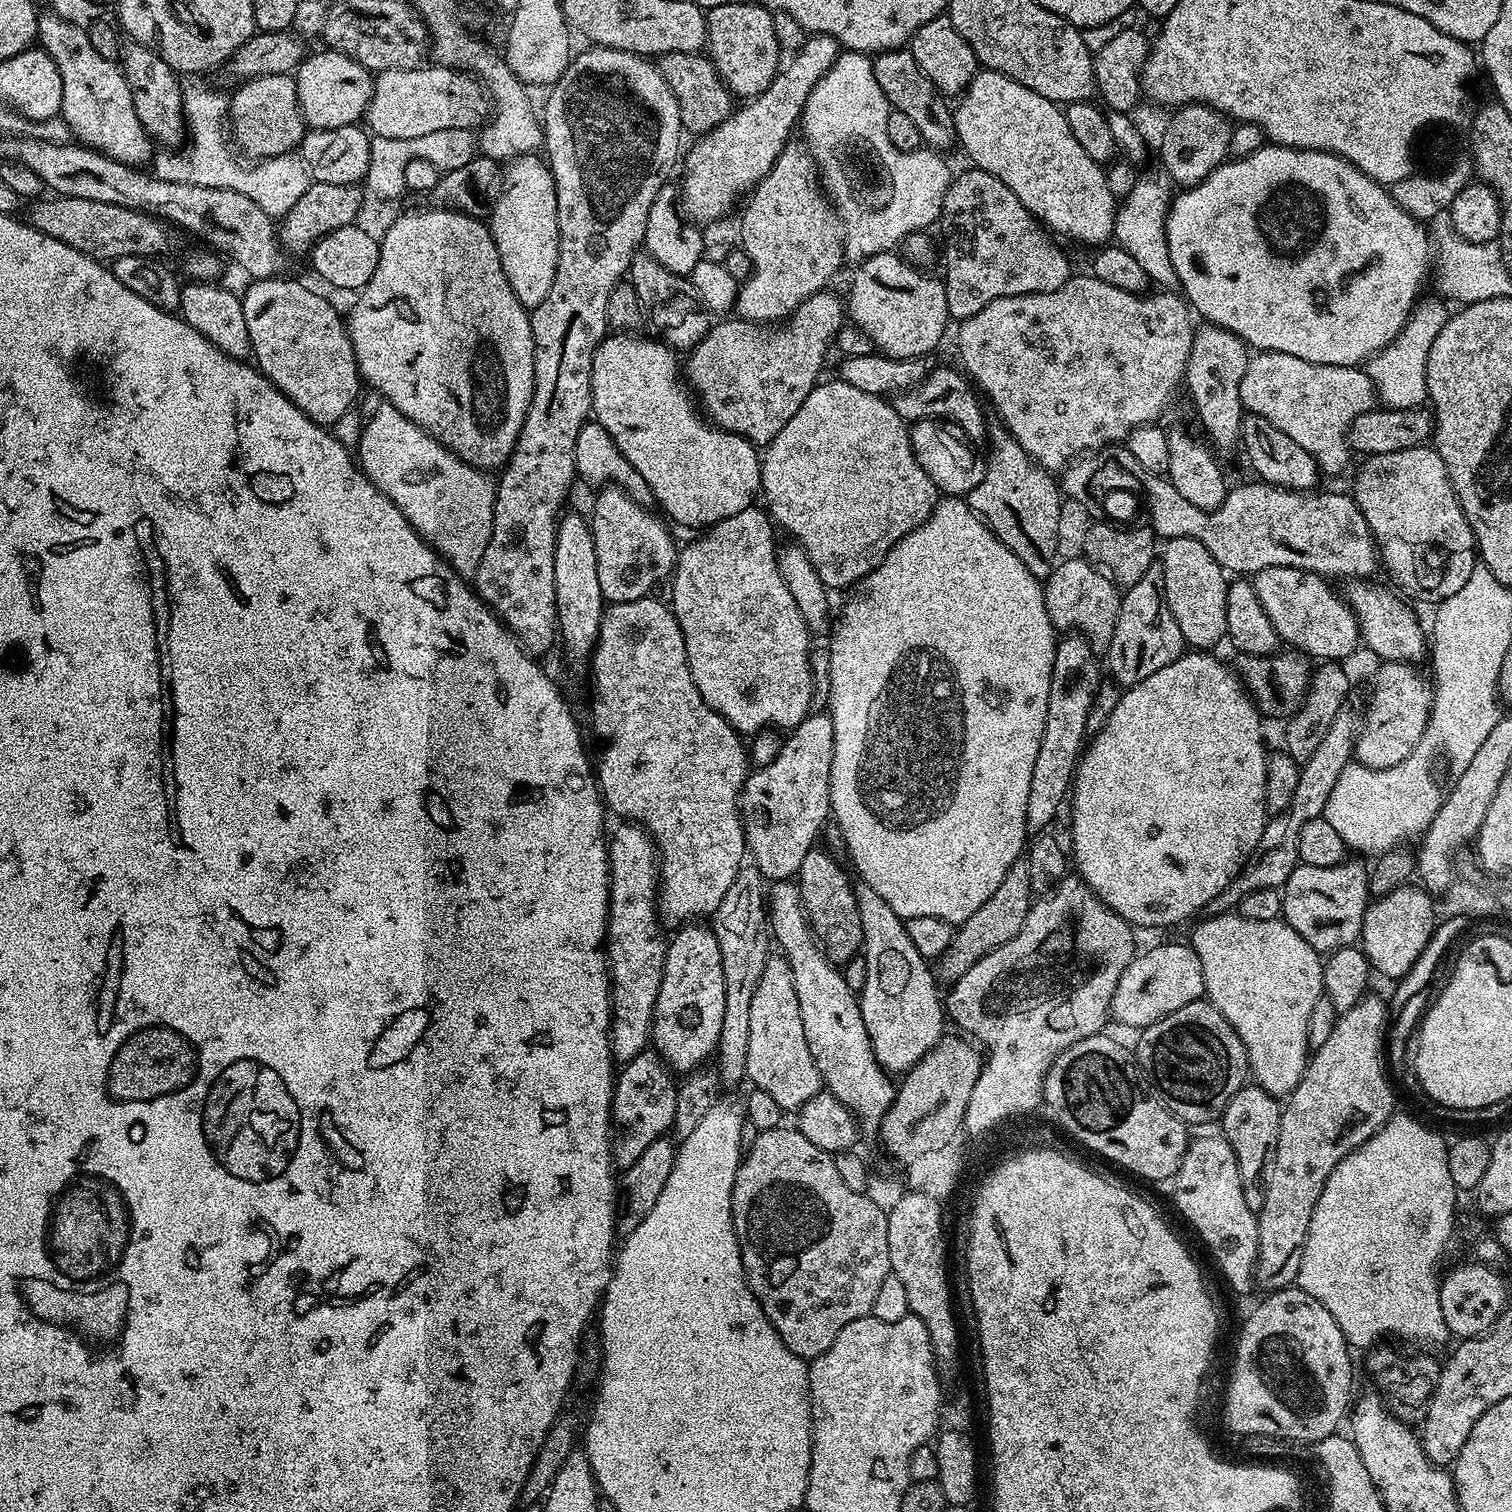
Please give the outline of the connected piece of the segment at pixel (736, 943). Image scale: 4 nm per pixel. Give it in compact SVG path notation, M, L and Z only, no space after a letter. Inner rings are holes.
M745 866L730 882L730 890L716 907L710 920L710 927L718 938L718 950L722 950L722 978L726 978L726 1014L722 1018L720 1035L720 1068L718 1075L725 1089L745 1083L746 1054L750 1050L750 1001L770 955L770 929L766 907L766 878L755 866ZM765 884L765 888L764 888Z

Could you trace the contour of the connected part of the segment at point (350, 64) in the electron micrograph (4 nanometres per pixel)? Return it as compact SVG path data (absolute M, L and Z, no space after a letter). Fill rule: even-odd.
M323 50L305 55L294 73L298 106L309 129L334 130L338 126L356 124L363 117L372 97L373 73L341 52Z

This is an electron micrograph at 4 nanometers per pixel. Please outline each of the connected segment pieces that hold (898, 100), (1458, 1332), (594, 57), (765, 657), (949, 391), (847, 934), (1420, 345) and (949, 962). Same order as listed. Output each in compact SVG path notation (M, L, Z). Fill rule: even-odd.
M911 51L881 52L873 59L872 69L874 78L878 78L878 86L882 86L882 94L886 94L889 105L914 121L914 126L918 126L921 141L929 149L945 150L944 148L957 143L953 109L949 101L934 86L934 82L930 82L930 78L922 74Z
M1470 1262L1454 1269L1445 1279L1441 1279L1439 1308L1449 1333L1459 1339L1475 1338L1488 1332L1506 1306L1509 1297L1502 1274L1481 1263Z
M592 46L580 57L568 65L568 69L556 79L556 83L547 89L548 101L542 108L542 131L544 133L543 151L548 151L546 163L552 170L552 177L556 183L556 201L558 202L558 270L554 274L554 286L550 286L550 294L542 298L538 307L531 309L530 319L532 322L532 337L534 338L534 390L532 401L528 407L528 413L524 419L522 430L518 434L518 442L510 454L508 463L504 465L496 480L496 505L494 505L494 522L490 542L486 542L486 554L482 554L482 562L478 562L478 570L474 574L474 591L497 616L503 620L505 626L516 636L517 640L524 645L525 649L533 657L540 655L558 640L558 625L556 622L556 591L554 590L554 550L556 549L556 526L558 517L565 507L564 499L572 488L572 483L577 483L576 459L574 458L574 446L578 442L578 430L583 424L589 423L592 410L592 355L596 347L604 339L609 331L608 315L606 314L606 302L610 298L610 290L625 279L628 267L632 264L634 253L643 245L646 234L646 218L650 214L650 206L654 198L658 198L661 188L669 183L668 175L672 167L677 167L678 157L681 155L680 132L680 103L674 98L674 90L662 78L659 67L649 57L639 56L633 52L623 52L613 48L601 48Z
M753 506L746 510L738 510L738 514L734 514L730 518L726 518L722 522L711 525L707 530L701 531L700 536L693 544L688 544L679 549L678 559L675 569L670 577L670 585L672 584L672 600L670 599L670 607L676 621L680 624L680 629L684 635L686 642L686 658L690 666L690 674L694 678L694 686L698 686L698 694L702 694L702 698L706 702L706 706L710 706L718 714L722 714L722 718L726 718L732 723L732 727L741 734L759 734L765 730L791 730L796 728L805 716L809 715L812 707L812 699L817 691L817 681L811 668L810 645L808 639L810 633L806 622L802 618L802 610L798 610L798 606L794 602L794 594L790 594L790 589L786 586L786 582L780 573L780 561L778 559L778 543L776 544L776 536L772 533L774 529L774 521L763 507Z
M933 367L921 384L915 384L905 392L895 393L890 403L892 409L906 422L918 420L951 422L969 441L977 442L976 440L982 439L983 436L985 439L990 432L990 423L988 424L987 418L984 417L985 405L972 380L959 367L956 368Z
M813 846L806 858L802 858L802 866L798 873L800 901L804 903L808 921L812 924L816 939L824 948L824 953L837 966L843 966L849 960L853 960L864 947L862 918L858 918L854 880L849 869L845 868L830 853L823 852L820 846Z
M1426 298L1419 301L1399 335L1365 365L1364 370L1375 386L1377 399L1385 407L1408 411L1411 408L1421 407L1427 399L1425 368L1430 346L1450 315L1444 308L1445 303L1436 300Z
M1021 858L1010 866L1010 870L1006 874L1006 878L1002 878L998 890L994 890L994 894L990 894L990 898L986 898L986 902L982 906L978 906L978 910L974 910L974 914L970 914L970 918L955 929L952 944L938 961L939 979L951 982L962 978L962 974L966 974L966 970L970 970L970 966L974 966L974 962L978 962L978 958L982 958L986 954L990 954L990 950L1010 942L1010 938L1014 938L1014 934L1018 934L1018 930L1022 930L1022 926L1026 922L1026 914L1032 908L1033 903L1034 893L1028 873L1028 861Z

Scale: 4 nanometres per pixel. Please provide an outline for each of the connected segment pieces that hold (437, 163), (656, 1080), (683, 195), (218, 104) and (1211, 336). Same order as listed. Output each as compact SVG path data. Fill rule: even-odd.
M456 127L434 130L433 133L422 134L417 138L398 139L372 136L370 142L370 161L361 185L363 202L358 206L354 225L378 242L384 240L386 232L396 221L397 213L392 212L391 206L384 203L392 201L399 196L401 190L405 189L408 162L413 161L414 158L425 159L443 174L466 165L476 155L478 148L475 133L471 129Z
M655 1050L638 1053L629 1064L619 1069L612 1089L614 1139L611 1145L615 1163L621 1169L638 1162L642 1150L646 1150L650 1142L661 1139L667 1133L664 1132L667 1128L669 1131L673 1127L674 1106L678 1106L677 1087L677 1077Z
M809 35L799 48L795 49L792 61L785 63L776 73L774 82L761 96L749 99L737 107L718 126L703 133L692 144L692 149L685 151L682 156L682 168L684 164L684 177L678 187L678 200L682 205L689 221L697 225L712 224L720 220L736 204L740 195L751 193L752 189L760 183L760 179L774 166L778 154L790 143L788 136L800 122L800 115L804 112L806 98L810 96L810 90L814 90L816 83L834 66L834 62L841 55L840 43L833 36Z
M192 84L189 88L187 85L182 93L188 153L185 156L175 156L172 153L175 151L172 150L157 151L154 156L154 165L156 164L154 175L166 182L177 180L198 186L218 186L226 190L238 190L238 194L245 194L248 192L248 172L244 172L247 163L236 161L232 157L233 149L226 139L229 97L207 88L204 84Z
M1201 323L1193 331L1188 368L1184 371L1186 392L1192 395L1196 414L1212 438L1211 443L1220 448L1237 447L1241 439L1240 426L1244 422L1246 409L1240 397L1240 383L1248 369L1250 349L1238 334L1217 324Z

